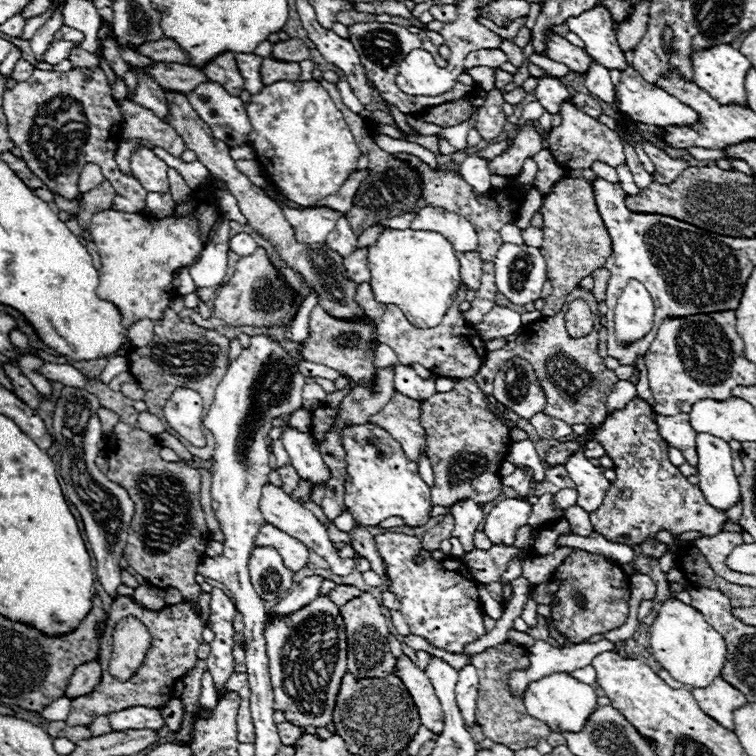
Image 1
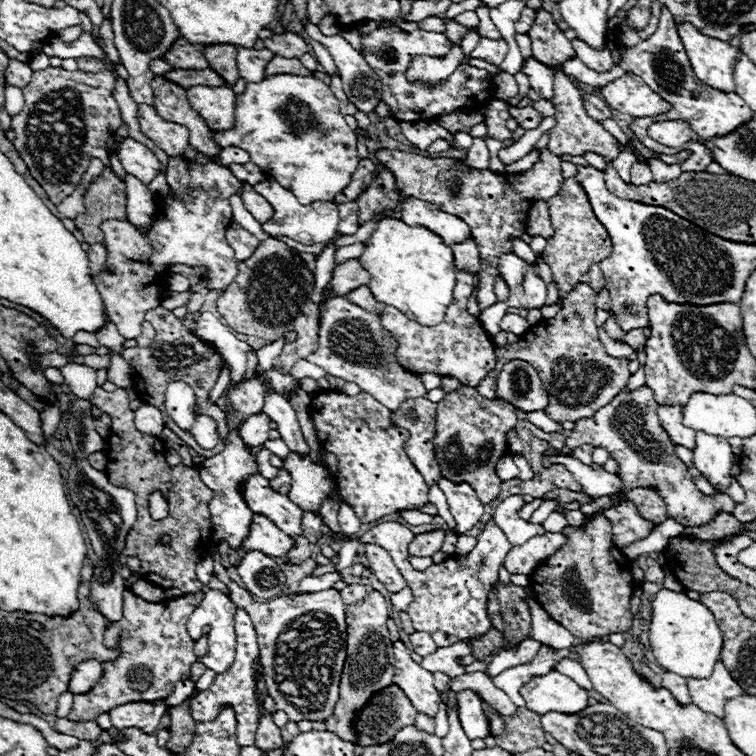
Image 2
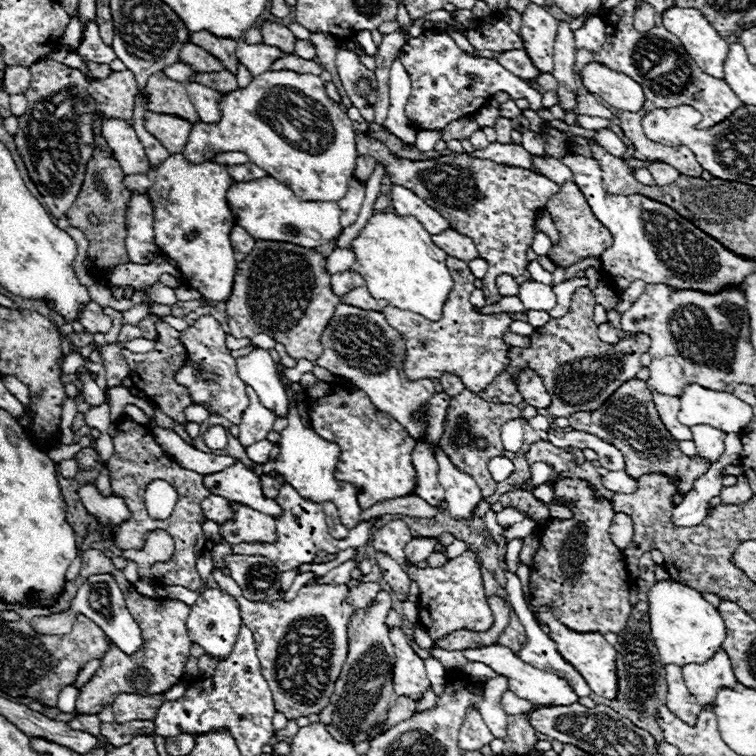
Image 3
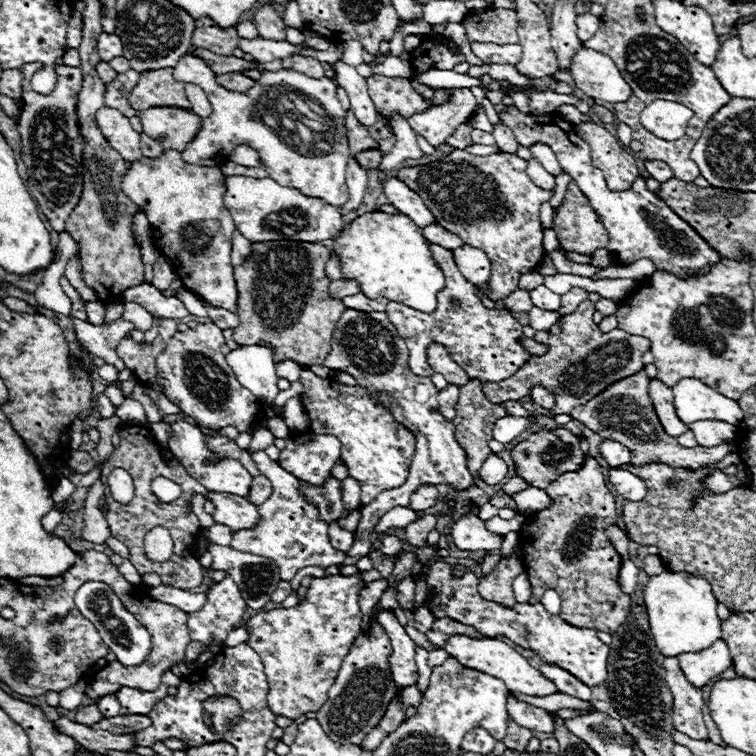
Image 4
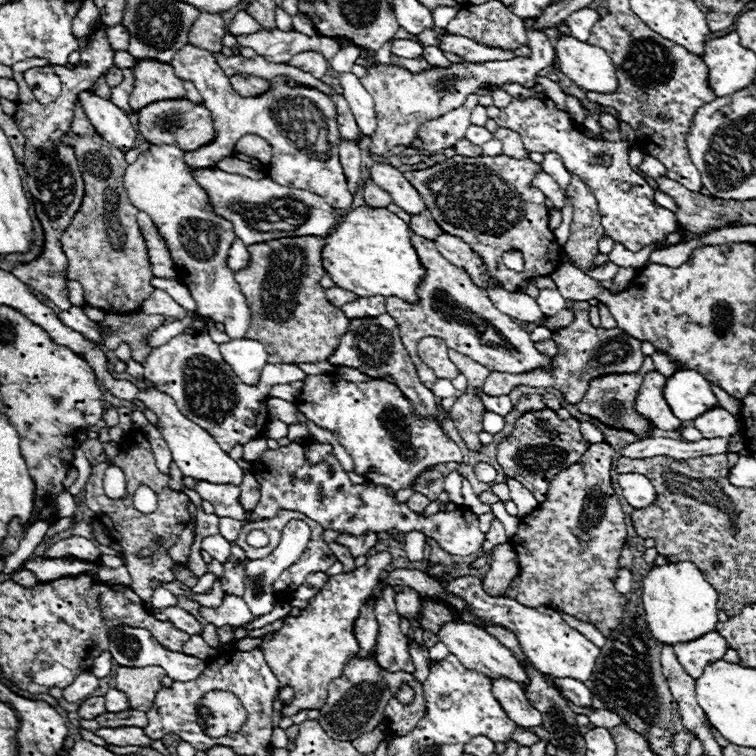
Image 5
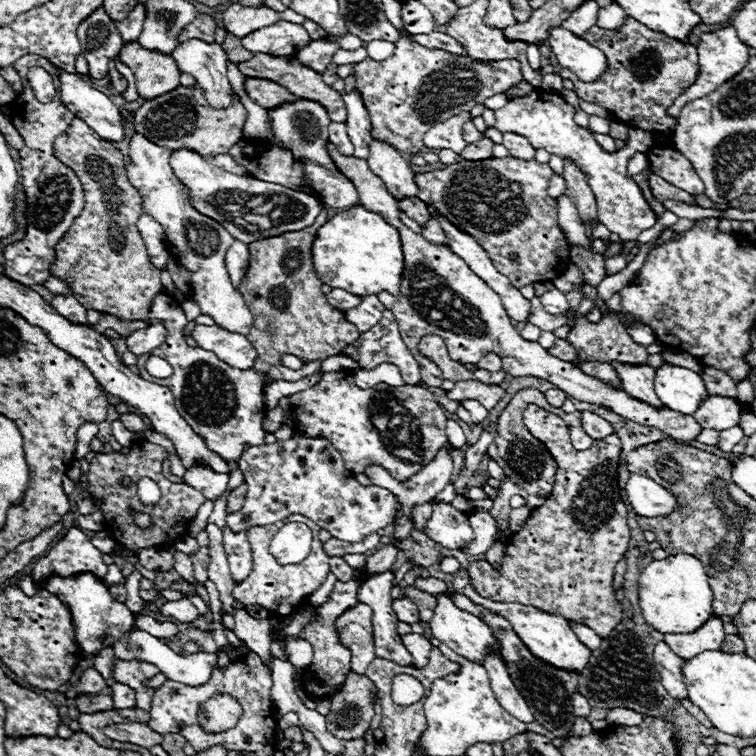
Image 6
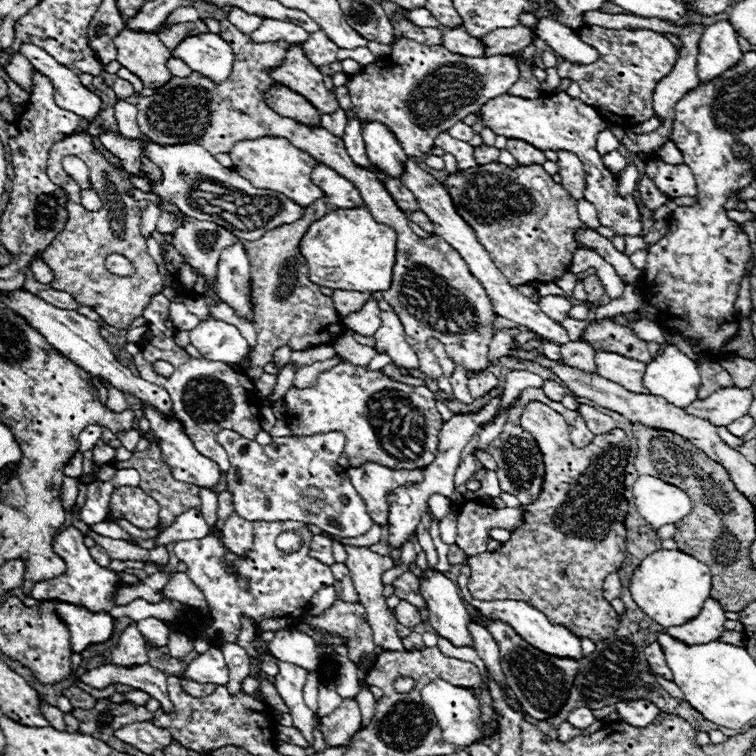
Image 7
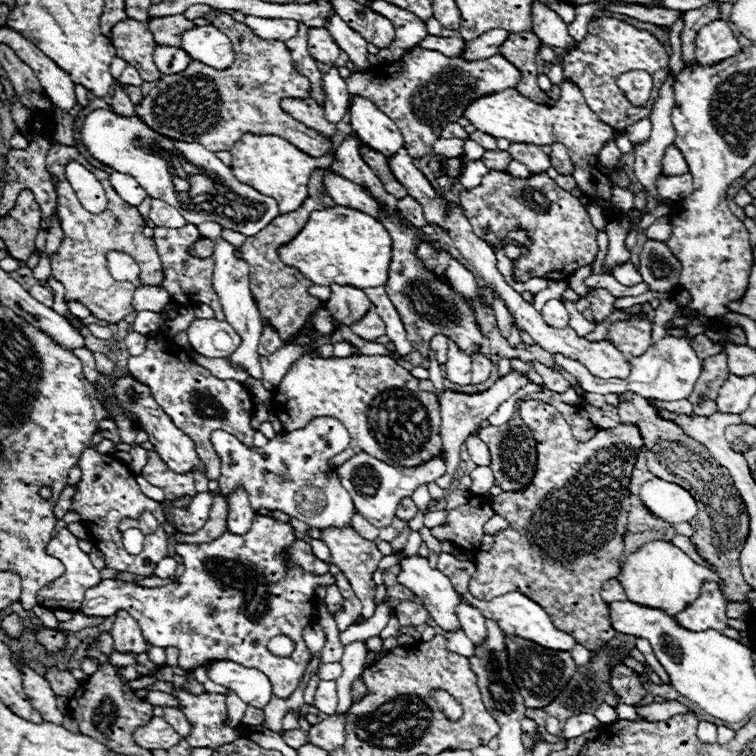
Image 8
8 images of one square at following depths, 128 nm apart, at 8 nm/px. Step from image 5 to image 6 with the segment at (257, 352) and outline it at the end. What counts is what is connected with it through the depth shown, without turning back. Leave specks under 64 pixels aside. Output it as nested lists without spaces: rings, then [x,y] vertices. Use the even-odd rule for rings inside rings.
[[[196,324],[192,330],[192,338],[196,340],[196,346],[214,352],[218,360],[224,360],[232,368],[248,370],[256,358],[256,350],[246,336],[228,332],[216,324],[214,326]]]

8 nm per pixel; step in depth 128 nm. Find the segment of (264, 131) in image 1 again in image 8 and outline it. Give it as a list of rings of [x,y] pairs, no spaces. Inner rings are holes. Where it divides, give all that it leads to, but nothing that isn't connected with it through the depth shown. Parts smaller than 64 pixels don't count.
[[[196,26],[182,34],[182,48],[202,64],[216,70],[228,68],[234,62],[234,48],[228,36],[224,36],[216,26]],[[326,172],[324,176],[324,186],[326,186],[326,192],[328,196],[338,204],[338,206],[348,206],[348,208],[356,208],[360,212],[366,212],[370,216],[374,216],[378,220],[378,214],[380,214],[380,208],[378,208],[378,202],[368,196],[358,184],[342,178],[342,176],[336,176],[334,172]]]

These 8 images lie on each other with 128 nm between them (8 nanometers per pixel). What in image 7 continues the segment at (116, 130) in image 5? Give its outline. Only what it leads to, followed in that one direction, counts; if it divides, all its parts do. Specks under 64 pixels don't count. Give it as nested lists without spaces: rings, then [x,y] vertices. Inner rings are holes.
[[[22,44],[20,52],[30,60],[30,64],[50,78],[54,86],[54,100],[60,108],[76,112],[86,120],[94,120],[100,110],[100,98],[82,86],[80,78],[58,64],[52,56],[48,56],[42,48],[34,44]]]

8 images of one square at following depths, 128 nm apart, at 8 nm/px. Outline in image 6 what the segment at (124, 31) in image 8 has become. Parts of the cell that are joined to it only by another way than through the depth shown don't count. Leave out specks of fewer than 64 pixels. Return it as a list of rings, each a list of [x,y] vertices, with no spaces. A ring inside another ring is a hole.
[[[124,42],[118,60],[134,72],[138,94],[144,100],[162,96],[180,84],[180,72],[170,54],[148,50],[138,42]]]

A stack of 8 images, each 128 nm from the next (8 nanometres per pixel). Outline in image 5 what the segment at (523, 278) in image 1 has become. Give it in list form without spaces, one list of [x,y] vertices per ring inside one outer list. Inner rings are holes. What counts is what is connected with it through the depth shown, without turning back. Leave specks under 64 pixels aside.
[[[548,288],[540,290],[540,296],[536,298],[536,302],[540,304],[540,308],[546,316],[554,316],[566,308],[566,300],[558,290],[548,290]]]

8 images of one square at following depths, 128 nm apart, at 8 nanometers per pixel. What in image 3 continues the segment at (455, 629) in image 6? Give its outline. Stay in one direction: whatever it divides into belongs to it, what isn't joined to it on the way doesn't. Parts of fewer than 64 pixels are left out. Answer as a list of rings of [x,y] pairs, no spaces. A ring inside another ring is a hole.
[[[490,644],[490,646],[480,646],[480,648],[468,648],[462,650],[464,658],[468,660],[476,660],[482,664],[488,664],[496,674],[506,676],[508,678],[508,690],[512,690],[514,694],[518,694],[520,698],[526,698],[534,704],[554,704],[554,706],[568,706],[578,702],[578,696],[572,692],[572,688],[566,684],[566,680],[560,680],[558,676],[546,672],[546,670],[538,670],[526,662],[522,662],[510,648],[502,646],[502,644]]]

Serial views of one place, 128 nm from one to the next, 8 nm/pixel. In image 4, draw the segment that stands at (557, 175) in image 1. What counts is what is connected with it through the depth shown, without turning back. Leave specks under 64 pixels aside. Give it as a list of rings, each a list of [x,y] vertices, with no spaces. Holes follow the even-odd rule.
[[[346,110],[346,132],[348,132],[348,146],[350,152],[362,152],[368,148],[376,148],[376,140],[368,134],[368,130],[354,118],[354,114],[350,110]],[[454,150],[438,162],[400,168],[398,178],[422,196],[440,226],[488,254],[492,262],[490,300],[506,298],[518,288],[522,266],[536,270],[542,262],[546,252],[542,246],[544,228],[540,222],[540,204],[548,202],[554,192],[530,182],[524,158],[506,152],[474,156],[466,150]]]

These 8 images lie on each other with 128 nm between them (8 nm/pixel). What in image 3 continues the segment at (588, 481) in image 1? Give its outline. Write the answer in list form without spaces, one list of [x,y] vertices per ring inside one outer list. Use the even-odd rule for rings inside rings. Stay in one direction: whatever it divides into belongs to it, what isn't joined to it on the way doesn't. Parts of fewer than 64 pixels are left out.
[[[540,462],[532,464],[532,468],[530,468],[530,484],[536,484],[536,486],[544,484],[551,473],[552,466],[548,466],[548,464],[540,464]],[[624,470],[608,472],[606,476],[602,476],[602,484],[616,494],[628,494],[638,490],[638,482],[632,476],[628,476]]]

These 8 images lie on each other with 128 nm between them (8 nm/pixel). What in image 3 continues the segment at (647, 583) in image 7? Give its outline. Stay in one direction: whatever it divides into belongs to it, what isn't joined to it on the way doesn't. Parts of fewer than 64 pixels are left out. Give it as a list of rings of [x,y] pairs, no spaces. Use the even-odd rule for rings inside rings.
[[[658,580],[648,590],[648,606],[652,638],[662,664],[702,664],[722,646],[726,636],[722,616],[710,602],[704,600],[704,596],[698,590],[674,580]]]

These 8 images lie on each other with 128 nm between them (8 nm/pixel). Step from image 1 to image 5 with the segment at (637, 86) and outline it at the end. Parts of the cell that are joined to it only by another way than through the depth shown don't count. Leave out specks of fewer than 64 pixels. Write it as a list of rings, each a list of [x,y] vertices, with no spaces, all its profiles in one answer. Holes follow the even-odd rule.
[[[558,36],[554,50],[558,68],[576,86],[592,92],[616,92],[616,70],[610,56],[602,48],[590,46],[572,36]]]

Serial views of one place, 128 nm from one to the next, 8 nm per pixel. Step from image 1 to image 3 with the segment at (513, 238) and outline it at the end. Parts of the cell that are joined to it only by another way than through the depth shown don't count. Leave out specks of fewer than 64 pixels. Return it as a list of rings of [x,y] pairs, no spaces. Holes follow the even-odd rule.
[[[536,260],[528,264],[528,272],[530,272],[530,276],[532,276],[536,282],[544,282],[544,284],[554,286],[554,282],[552,282],[552,274],[550,274],[548,270],[544,270]]]

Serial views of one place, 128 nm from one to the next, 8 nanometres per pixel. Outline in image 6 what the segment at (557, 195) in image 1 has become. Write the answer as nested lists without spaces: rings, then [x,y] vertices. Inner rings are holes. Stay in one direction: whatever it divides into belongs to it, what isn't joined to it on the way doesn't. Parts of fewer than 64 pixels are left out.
[[[564,160],[564,180],[566,180],[566,196],[574,202],[574,206],[578,208],[580,218],[584,220],[584,224],[588,226],[588,234],[590,234],[590,218],[596,218],[596,200],[594,194],[588,186],[588,180],[584,176],[584,172],[572,162],[572,160]],[[572,246],[570,248],[570,256],[572,256],[572,262],[576,266],[580,266],[588,286],[596,288],[600,284],[600,280],[604,280],[604,276],[606,276],[606,272],[604,272],[604,258],[600,254],[592,254],[592,252],[584,250],[584,248]]]

